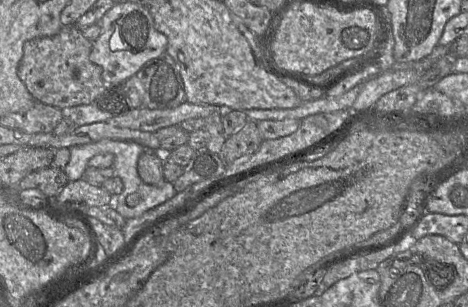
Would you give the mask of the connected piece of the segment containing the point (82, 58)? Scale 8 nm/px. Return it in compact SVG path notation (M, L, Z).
M65 26L54 36L27 40L23 45L23 57L18 66L18 76L37 102L58 109L93 104L108 88L102 79L102 69L90 60L92 42L83 36L76 26Z

